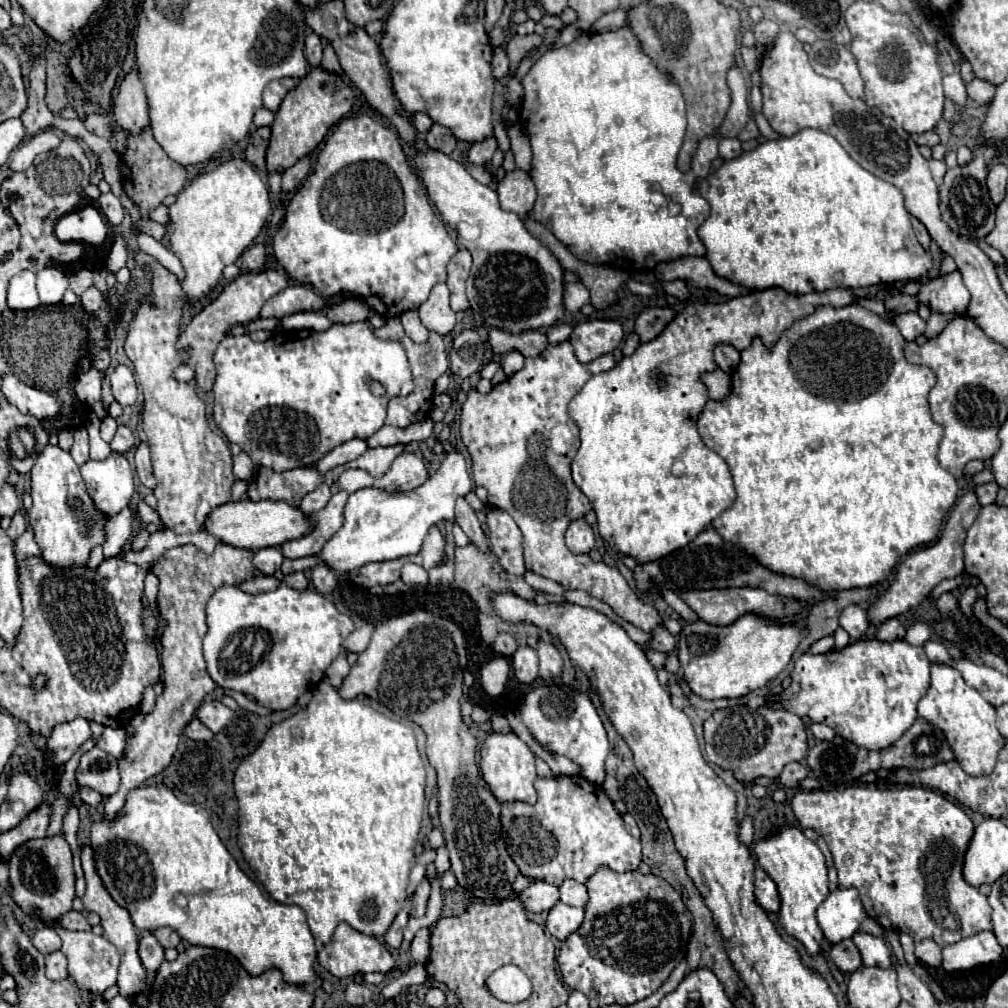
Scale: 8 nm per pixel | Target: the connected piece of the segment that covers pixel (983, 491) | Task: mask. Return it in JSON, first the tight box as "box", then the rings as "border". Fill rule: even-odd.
{"box":[974,482,998,506],"border":[[[988,482],[988,484],[980,484],[980,486],[976,486],[974,492],[976,492],[976,496],[978,496],[980,506],[988,506],[988,504],[994,504],[998,486],[996,486],[996,482]]]}

